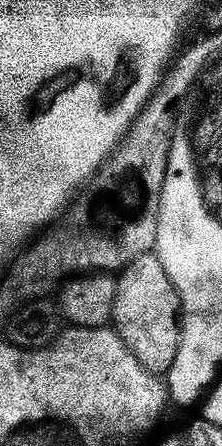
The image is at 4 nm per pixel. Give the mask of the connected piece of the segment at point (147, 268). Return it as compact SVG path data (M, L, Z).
M155 253L139 255L127 263L116 279L116 289L111 317L115 331L147 371L167 373L178 353L182 308L180 294L176 292L166 269L162 269L160 256Z

